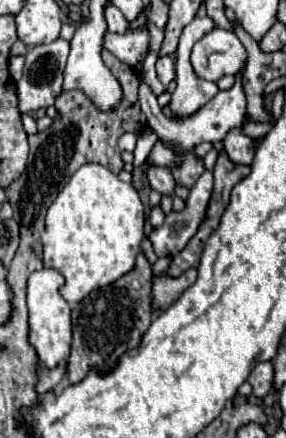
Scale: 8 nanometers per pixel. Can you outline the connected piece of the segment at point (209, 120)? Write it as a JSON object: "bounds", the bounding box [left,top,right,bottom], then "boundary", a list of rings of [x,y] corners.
{"bounds":[139,73,245,155],"boundary":[[[237,73],[237,83],[227,89],[227,91],[219,91],[207,105],[203,105],[199,111],[195,111],[193,115],[185,117],[183,123],[175,123],[173,119],[165,117],[159,103],[157,103],[157,97],[155,93],[151,91],[151,87],[145,83],[145,79],[141,77],[139,81],[139,105],[147,117],[147,123],[149,127],[157,133],[157,137],[175,153],[175,155],[185,155],[185,153],[191,153],[191,149],[195,149],[199,143],[203,141],[209,141],[209,143],[215,143],[215,141],[221,141],[229,129],[233,127],[239,127],[243,125],[243,119],[245,119],[245,93],[243,93],[243,87],[241,87],[241,73]]]}

